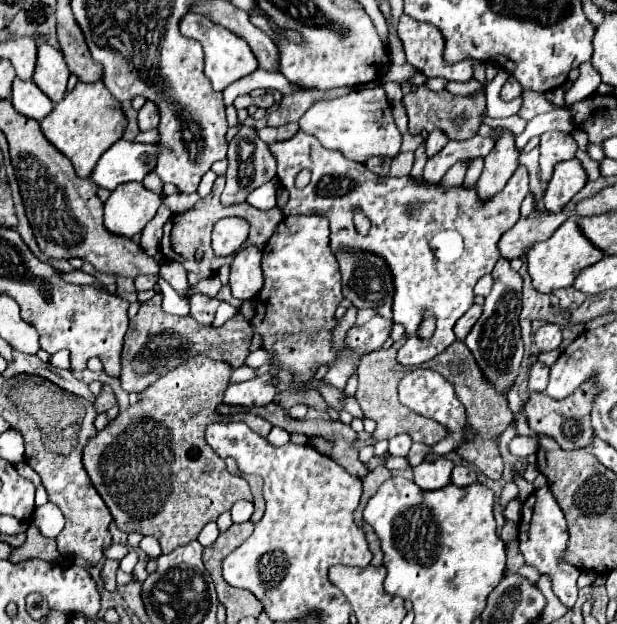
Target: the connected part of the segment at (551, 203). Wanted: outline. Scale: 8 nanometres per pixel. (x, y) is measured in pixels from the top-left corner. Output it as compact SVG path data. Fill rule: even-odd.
M576 158L554 166L554 176L548 182L548 190L542 198L544 208L560 212L586 184L586 172Z

